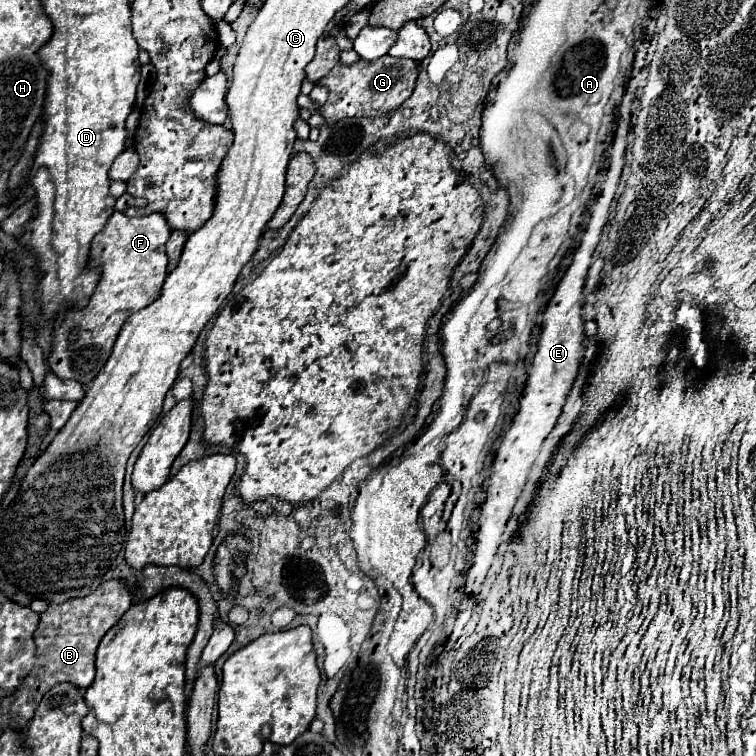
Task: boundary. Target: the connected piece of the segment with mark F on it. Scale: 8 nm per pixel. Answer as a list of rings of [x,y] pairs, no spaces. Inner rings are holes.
[[[114,211],[108,225],[100,235],[96,235],[92,243],[92,257],[102,265],[98,287],[92,293],[88,307],[84,311],[70,311],[64,317],[66,325],[60,325],[62,331],[56,331],[54,337],[54,349],[48,363],[60,379],[74,379],[82,385],[88,385],[108,361],[124,321],[158,297],[160,285],[166,277],[168,259],[164,245],[170,233],[172,227],[168,227],[164,213],[152,213],[148,217],[126,217],[122,211]],[[74,327],[78,327],[78,339],[74,345],[70,345],[68,333]]]

